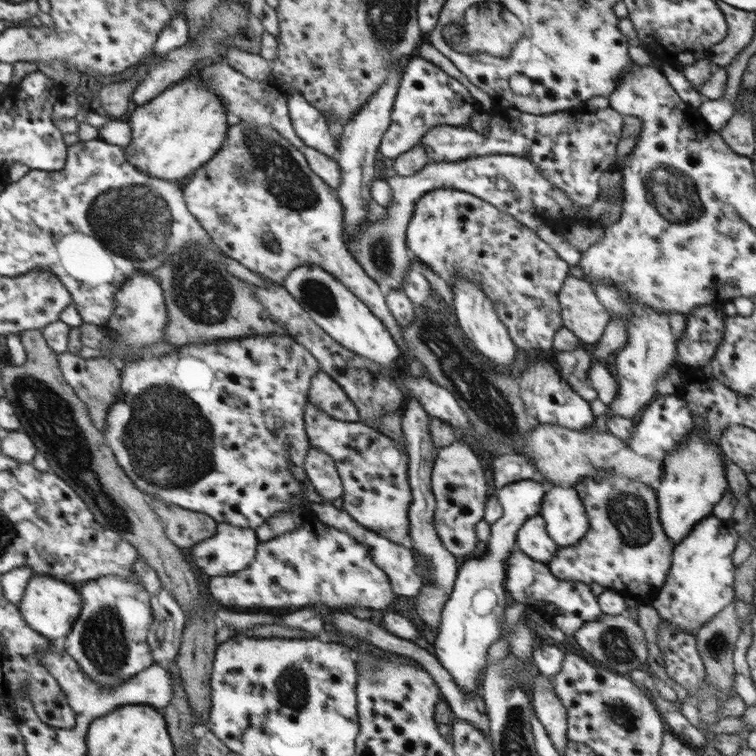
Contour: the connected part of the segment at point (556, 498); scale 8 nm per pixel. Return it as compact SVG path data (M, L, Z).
M551 486L547 488L546 500L543 502L540 515L547 522L548 533L561 548L579 544L590 529L590 518L582 505L574 487Z

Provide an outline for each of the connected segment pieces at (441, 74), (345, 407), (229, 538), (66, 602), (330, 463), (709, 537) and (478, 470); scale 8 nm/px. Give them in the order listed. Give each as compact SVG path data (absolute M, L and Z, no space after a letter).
M420 56L413 58L404 66L391 112L391 123L378 146L380 156L392 160L403 156L408 150L415 149L435 126L471 126L476 112L481 110L477 103L467 86L452 78L443 67Z
M322 371L315 374L311 383L310 402L331 418L343 419L345 422L359 422L359 413L344 390Z
M219 523L218 532L202 542L196 543L188 548L192 554L192 562L200 570L202 576L209 577L230 576L232 573L242 572L255 561L259 550L259 537L255 529L232 526L226 523Z
M34 575L26 594L19 604L32 628L43 636L62 643L75 629L75 624L83 616L84 597L74 583L52 575Z
M312 446L306 462L307 476L322 497L323 502L333 502L343 496L343 481L340 478L335 459L318 447Z
M711 515L704 518L704 522L696 526L696 530L691 530L680 544L675 545L667 582L651 604L661 618L682 632L686 630L688 635L695 635L722 608L730 605L736 594L734 590L736 568L732 564L732 552L736 542L738 534L728 524L728 520L722 522Z
M456 440L451 445L438 450L431 476L431 486L437 500L435 526L444 546L460 562L462 556L470 556L476 550L478 538L476 538L477 532L474 532L474 526L478 526L482 520L484 504L487 504L488 486L486 486L482 464L468 446L464 446L461 440Z

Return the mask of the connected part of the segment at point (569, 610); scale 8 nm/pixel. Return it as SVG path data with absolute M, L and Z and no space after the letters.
M518 547L514 548L507 564L506 588L513 602L525 604L527 607L538 604L547 606L554 616L555 625L566 636L574 635L585 622L596 620L603 613L597 596L592 593L588 584L556 578L546 563L530 558Z

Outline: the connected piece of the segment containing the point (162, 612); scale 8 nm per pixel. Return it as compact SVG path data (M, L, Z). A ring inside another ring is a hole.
M161 588L151 597L151 609L154 611L154 624L147 635L155 663L177 658L186 629L187 614L180 606L175 595Z

